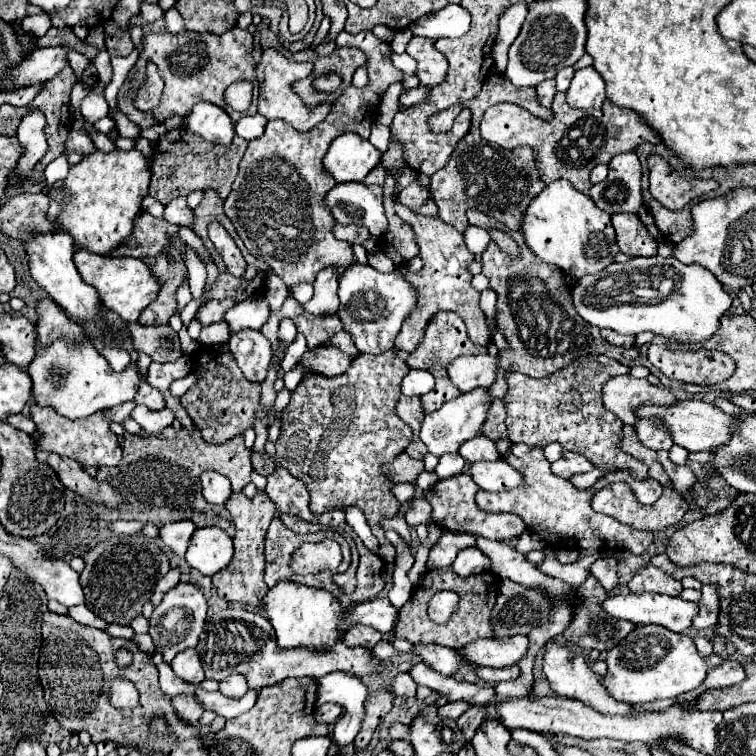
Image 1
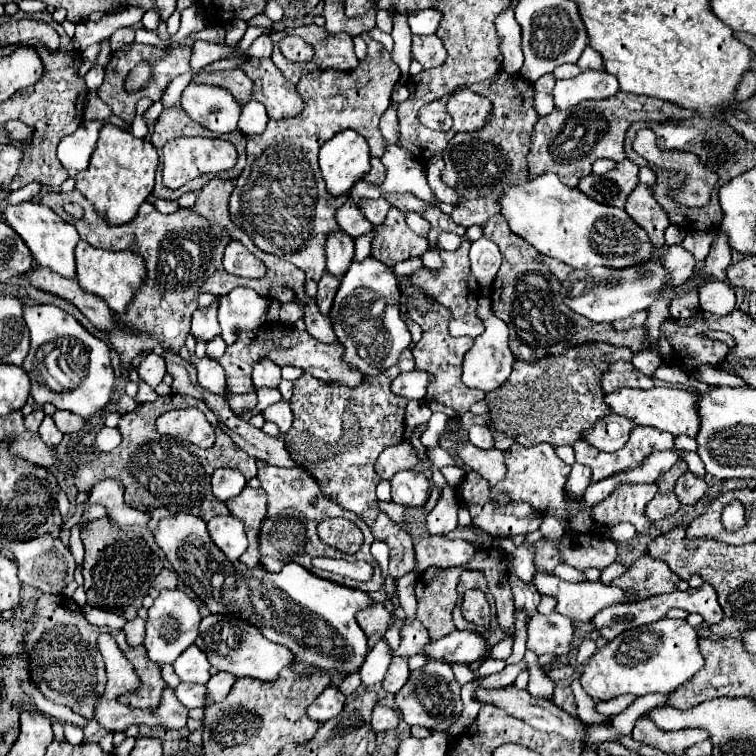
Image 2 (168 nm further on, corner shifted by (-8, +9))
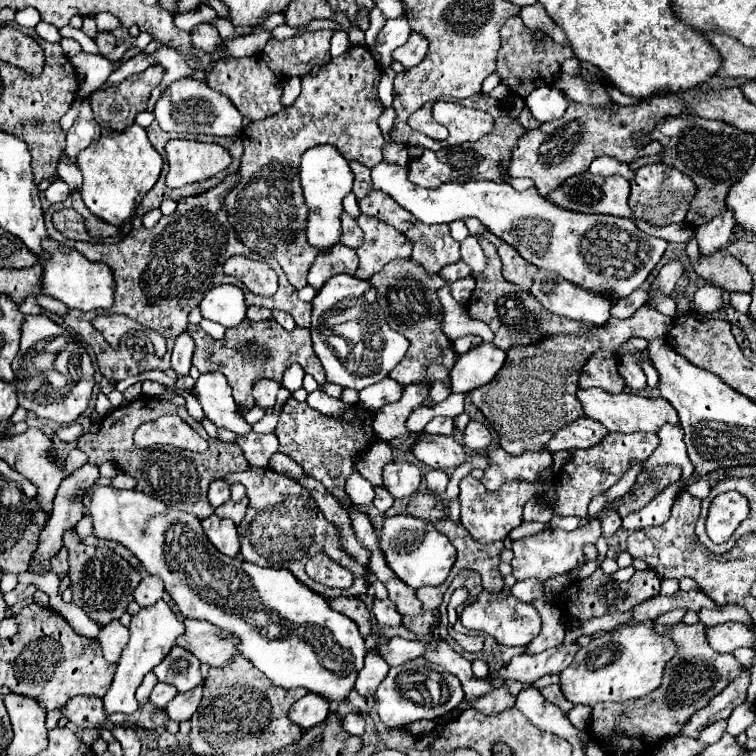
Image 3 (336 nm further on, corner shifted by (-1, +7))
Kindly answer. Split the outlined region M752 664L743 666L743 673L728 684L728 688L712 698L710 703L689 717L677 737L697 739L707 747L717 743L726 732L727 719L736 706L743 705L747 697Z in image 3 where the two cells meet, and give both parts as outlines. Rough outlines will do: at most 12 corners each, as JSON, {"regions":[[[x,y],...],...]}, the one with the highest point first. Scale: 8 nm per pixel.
{"regions":[[[749,669],[706,707],[693,713],[677,737],[697,739],[708,725],[730,718],[745,703]],[[720,720],[700,731],[699,740],[707,747],[726,732],[728,721]]]}

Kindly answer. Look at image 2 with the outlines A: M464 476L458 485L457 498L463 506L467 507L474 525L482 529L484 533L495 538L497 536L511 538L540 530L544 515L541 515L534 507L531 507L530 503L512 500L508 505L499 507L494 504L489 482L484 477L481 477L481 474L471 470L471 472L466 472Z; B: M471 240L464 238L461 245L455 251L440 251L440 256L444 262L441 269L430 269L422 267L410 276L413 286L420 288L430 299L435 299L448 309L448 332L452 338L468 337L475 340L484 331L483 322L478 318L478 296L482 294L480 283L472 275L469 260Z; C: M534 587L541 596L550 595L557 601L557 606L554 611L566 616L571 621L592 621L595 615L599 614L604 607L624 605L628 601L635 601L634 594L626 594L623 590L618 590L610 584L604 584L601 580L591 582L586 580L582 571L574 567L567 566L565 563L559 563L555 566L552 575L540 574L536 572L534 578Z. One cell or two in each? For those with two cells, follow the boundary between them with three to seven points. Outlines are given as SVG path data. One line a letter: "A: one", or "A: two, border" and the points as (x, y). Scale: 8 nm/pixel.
A: one
B: one
C: two, border (553, 574), (571, 582), (586, 580)

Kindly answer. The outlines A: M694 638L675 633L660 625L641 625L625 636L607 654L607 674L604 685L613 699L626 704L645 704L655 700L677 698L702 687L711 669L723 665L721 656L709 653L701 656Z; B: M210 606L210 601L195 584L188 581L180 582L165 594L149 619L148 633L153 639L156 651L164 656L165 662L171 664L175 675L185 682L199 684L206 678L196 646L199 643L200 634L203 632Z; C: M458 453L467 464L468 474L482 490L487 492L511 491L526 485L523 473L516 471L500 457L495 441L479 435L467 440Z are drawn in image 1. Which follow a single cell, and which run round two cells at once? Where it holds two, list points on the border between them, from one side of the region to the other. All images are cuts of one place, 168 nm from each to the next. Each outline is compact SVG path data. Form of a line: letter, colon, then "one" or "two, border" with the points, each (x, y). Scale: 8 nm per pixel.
A: one
B: two, border (195, 647), (185, 647), (172, 658), (170, 663)
C: two, border (500, 457), (493, 460), (475, 461), (467, 466)

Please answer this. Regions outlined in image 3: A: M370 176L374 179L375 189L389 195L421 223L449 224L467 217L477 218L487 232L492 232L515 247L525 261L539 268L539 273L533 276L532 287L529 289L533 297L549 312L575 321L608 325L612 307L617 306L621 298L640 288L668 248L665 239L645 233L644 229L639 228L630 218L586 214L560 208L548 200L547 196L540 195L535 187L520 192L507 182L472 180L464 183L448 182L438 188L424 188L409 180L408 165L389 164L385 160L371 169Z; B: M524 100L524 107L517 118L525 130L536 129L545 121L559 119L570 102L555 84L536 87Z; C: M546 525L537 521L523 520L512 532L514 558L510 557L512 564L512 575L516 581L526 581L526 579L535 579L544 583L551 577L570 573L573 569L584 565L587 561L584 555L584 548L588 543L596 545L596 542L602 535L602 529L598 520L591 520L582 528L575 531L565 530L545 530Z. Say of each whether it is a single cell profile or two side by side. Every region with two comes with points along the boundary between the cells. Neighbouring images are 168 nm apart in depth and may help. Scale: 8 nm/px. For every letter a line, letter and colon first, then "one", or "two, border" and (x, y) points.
A: two, border (539, 269), (555, 271), (564, 279), (583, 288), (600, 292), (612, 291), (620, 298)
B: two, border (524, 104), (531, 114), (541, 122)
C: two, border (544, 530), (528, 536), (513, 541)

